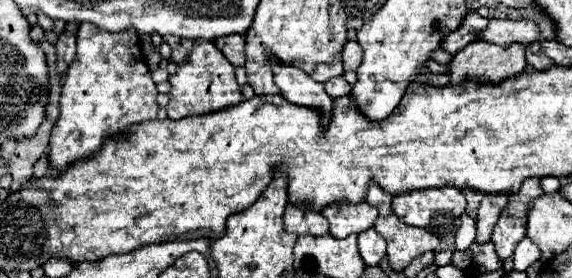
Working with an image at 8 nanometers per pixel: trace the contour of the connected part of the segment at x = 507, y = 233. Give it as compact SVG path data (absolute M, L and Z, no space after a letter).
M528 178L518 194L510 196L510 206L502 212L498 224L492 232L492 242L496 246L496 254L506 260L512 258L516 244L526 236L526 222L528 222L528 210L536 198L544 194L540 180Z

